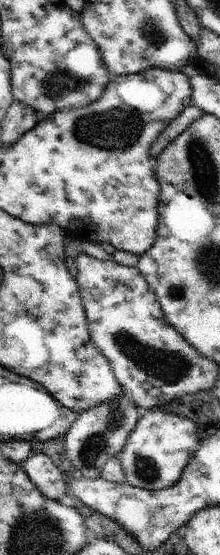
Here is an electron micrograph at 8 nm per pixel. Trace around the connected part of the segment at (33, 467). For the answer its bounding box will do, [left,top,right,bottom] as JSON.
[21,453,69,501]

